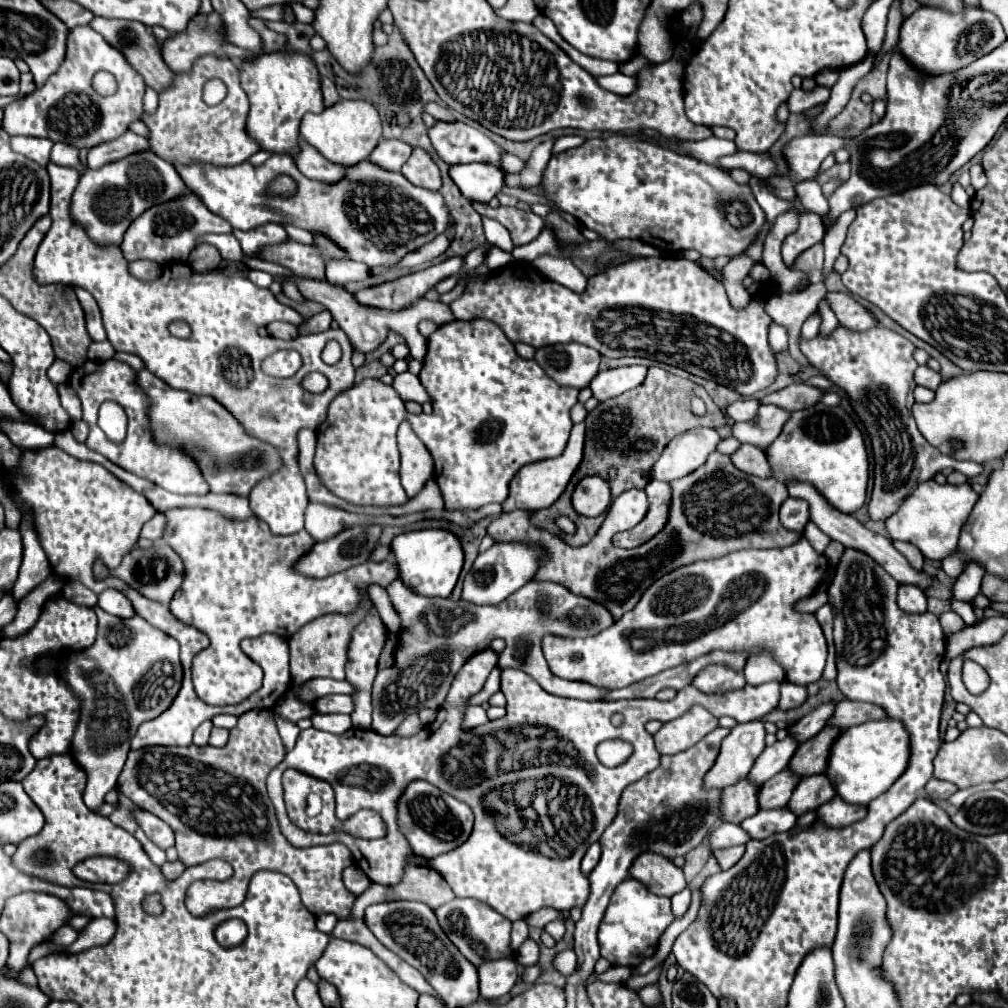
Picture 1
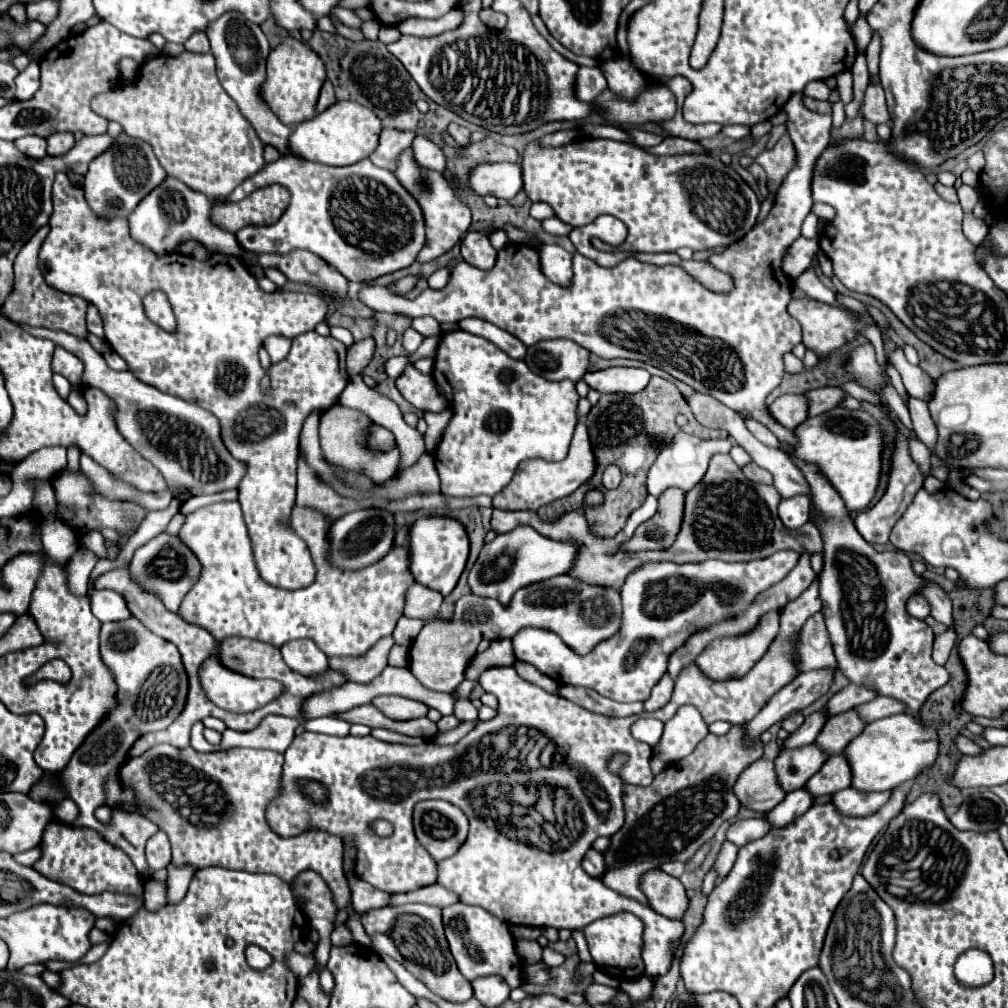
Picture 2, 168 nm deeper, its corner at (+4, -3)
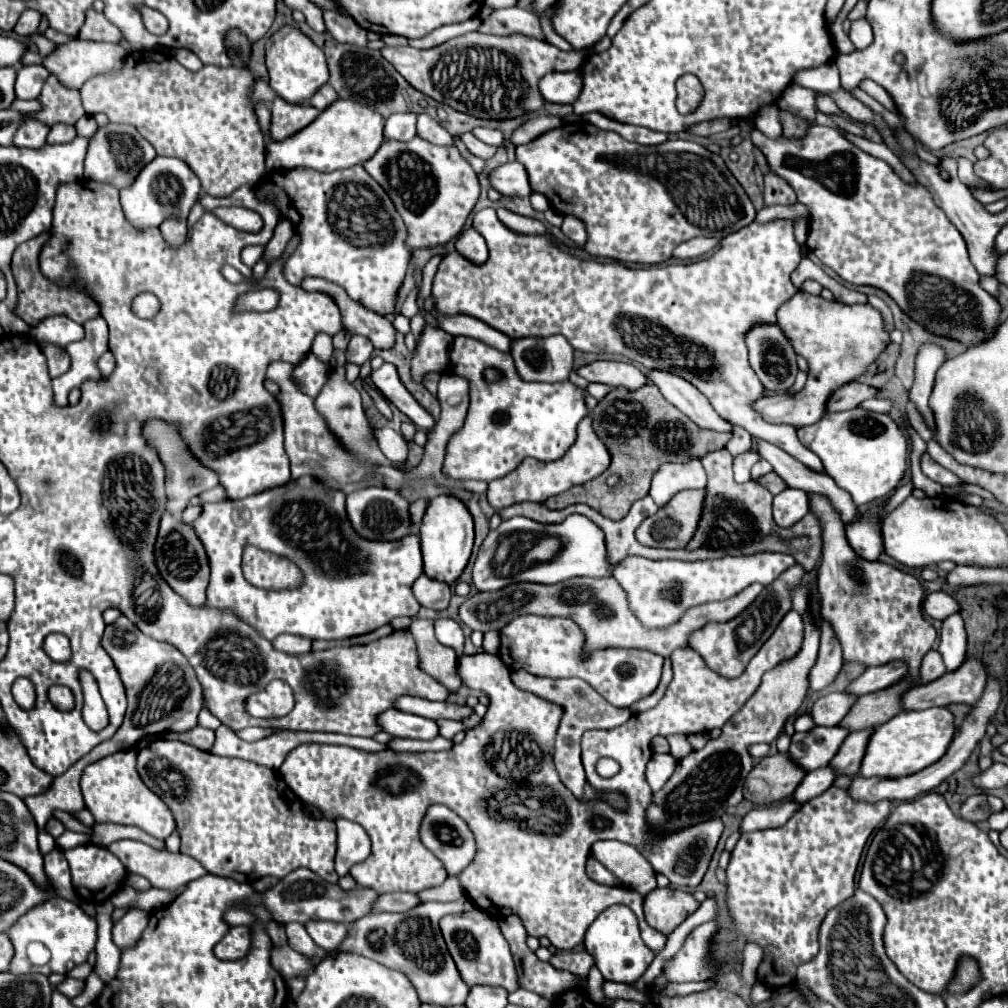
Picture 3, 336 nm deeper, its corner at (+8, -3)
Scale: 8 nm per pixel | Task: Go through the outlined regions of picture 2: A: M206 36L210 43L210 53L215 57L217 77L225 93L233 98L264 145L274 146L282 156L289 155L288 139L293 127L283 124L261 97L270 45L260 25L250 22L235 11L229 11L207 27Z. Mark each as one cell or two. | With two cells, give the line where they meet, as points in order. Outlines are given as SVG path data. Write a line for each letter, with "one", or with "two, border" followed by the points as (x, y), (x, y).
A: one

